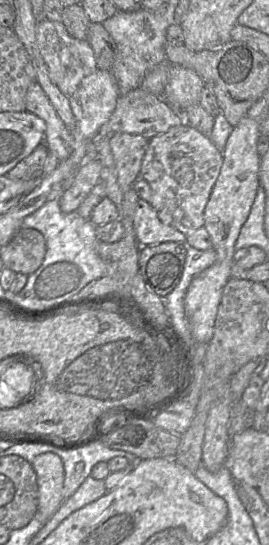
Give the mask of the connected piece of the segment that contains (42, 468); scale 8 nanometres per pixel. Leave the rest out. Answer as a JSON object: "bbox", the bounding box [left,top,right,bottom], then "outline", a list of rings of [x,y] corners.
{"bbox":[32,452,63,521],"outline":[[[46,452],[36,456],[32,465],[38,484],[37,515],[47,521],[63,503],[63,461],[57,454]]]}

